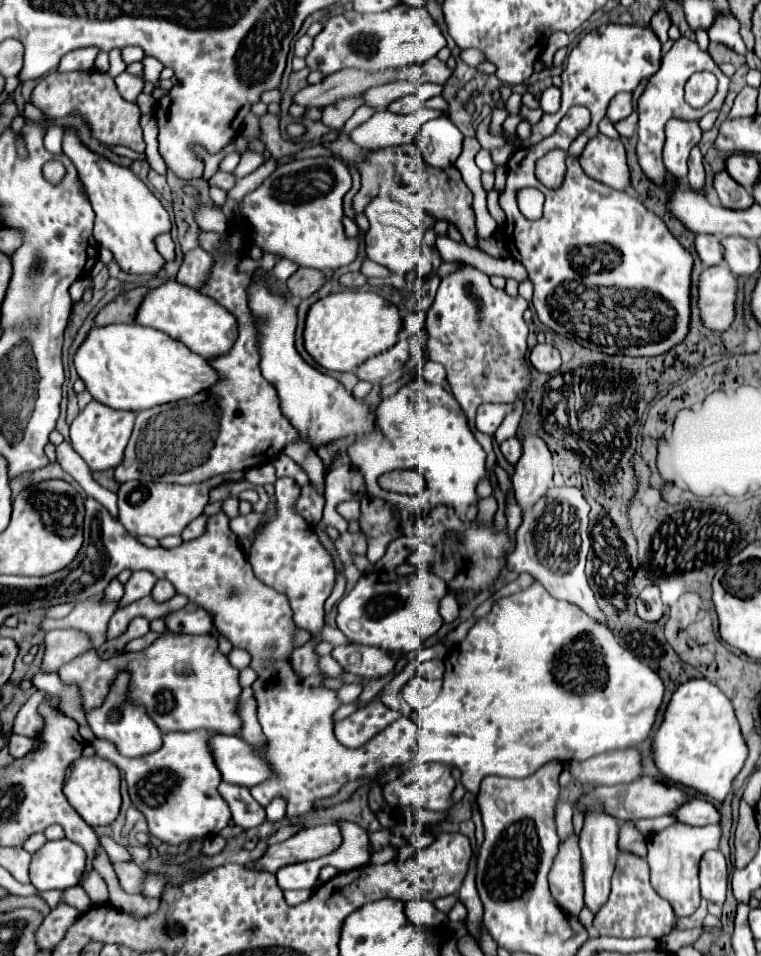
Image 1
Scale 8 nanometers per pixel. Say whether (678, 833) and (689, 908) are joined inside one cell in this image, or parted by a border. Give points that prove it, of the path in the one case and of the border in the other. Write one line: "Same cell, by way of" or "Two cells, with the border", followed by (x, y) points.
Same cell, by way of (678, 893)

